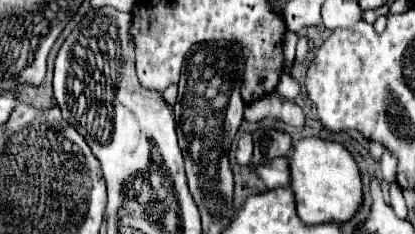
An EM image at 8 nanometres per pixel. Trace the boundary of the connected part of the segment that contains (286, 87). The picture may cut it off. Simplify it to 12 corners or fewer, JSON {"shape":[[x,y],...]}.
{"shape":[[282,73],[276,91],[286,99],[300,97],[300,85]]}

